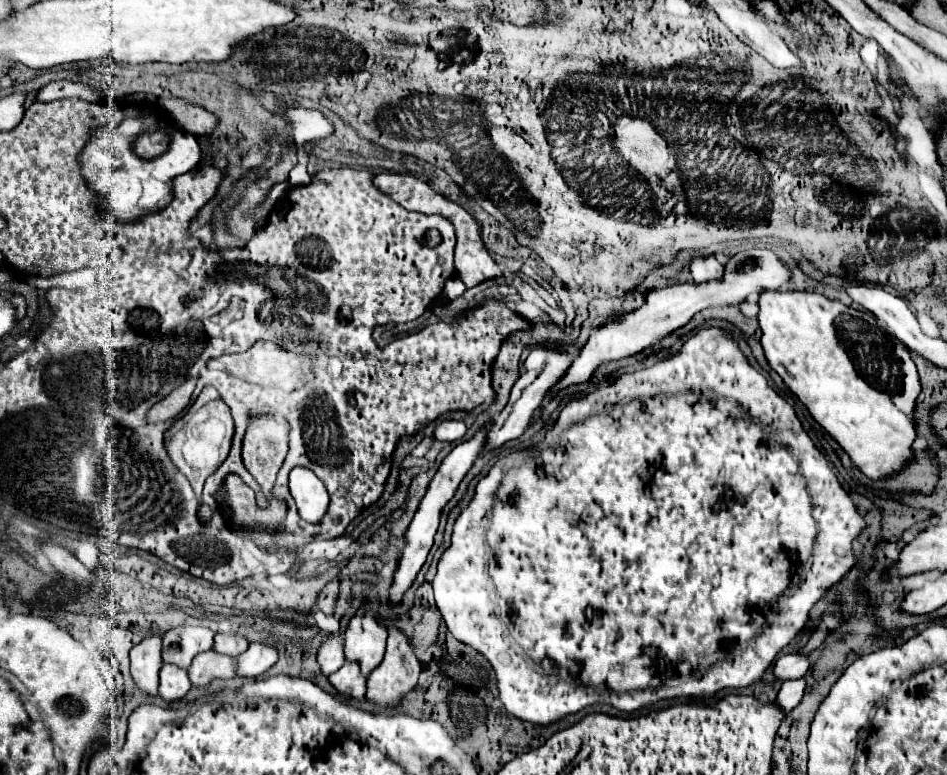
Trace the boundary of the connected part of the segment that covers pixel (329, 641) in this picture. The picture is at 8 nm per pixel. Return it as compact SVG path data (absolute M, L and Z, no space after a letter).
M345 633L341 635L329 635L321 647L319 647L319 665L321 671L325 675L331 675L333 671L337 671L337 667L341 667L341 663L345 663L345 653L343 653L343 641L345 641Z

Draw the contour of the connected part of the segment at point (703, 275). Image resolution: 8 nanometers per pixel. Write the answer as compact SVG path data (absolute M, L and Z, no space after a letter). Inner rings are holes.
M709 255L709 257L695 257L689 263L689 271L691 271L693 281L701 283L701 281L709 281L709 279L721 279L723 265L713 255Z

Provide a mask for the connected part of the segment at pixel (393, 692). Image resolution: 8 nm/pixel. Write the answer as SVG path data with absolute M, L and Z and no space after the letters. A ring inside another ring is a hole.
M389 627L389 639L387 639L387 651L385 657L381 661L381 665L377 665L371 673L369 673L369 687L367 687L367 697L373 699L375 703L381 703L385 707L395 707L401 699L401 695L409 693L415 689L417 685L417 677L421 673L421 663L417 661L413 647L409 643L409 637L397 629L397 627Z

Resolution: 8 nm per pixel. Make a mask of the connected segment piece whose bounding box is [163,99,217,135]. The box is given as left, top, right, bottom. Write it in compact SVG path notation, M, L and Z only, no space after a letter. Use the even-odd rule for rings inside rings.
M163 99L163 105L173 113L173 117L191 133L201 135L209 133L217 125L217 117L207 113L205 109L191 105L183 99Z

